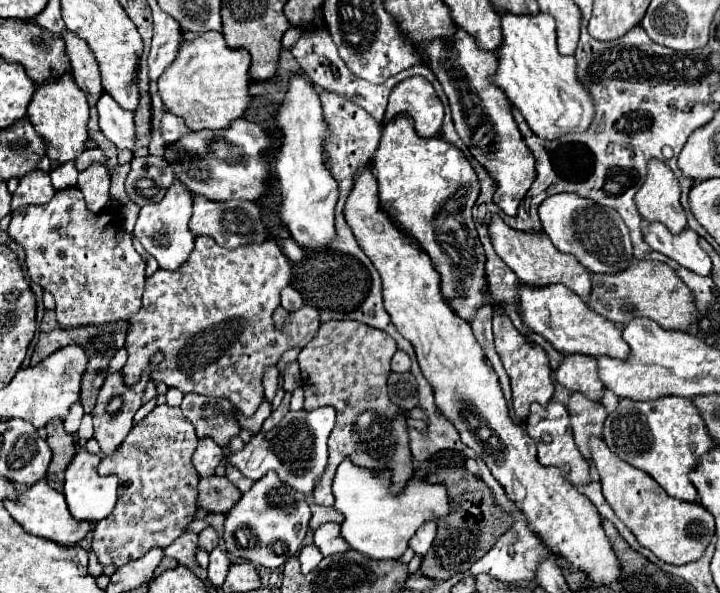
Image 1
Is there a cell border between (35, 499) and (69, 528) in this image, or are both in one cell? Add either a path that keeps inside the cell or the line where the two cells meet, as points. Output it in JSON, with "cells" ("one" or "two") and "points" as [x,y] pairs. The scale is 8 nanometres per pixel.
{"cells":"one","points":[[63,528]]}

